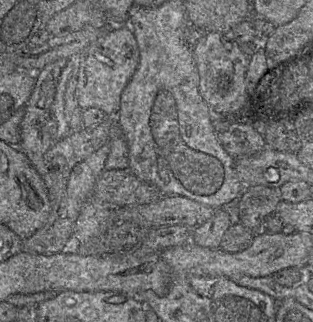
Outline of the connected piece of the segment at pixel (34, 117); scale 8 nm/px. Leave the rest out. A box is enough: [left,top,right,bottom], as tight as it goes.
[18,59,74,177]

